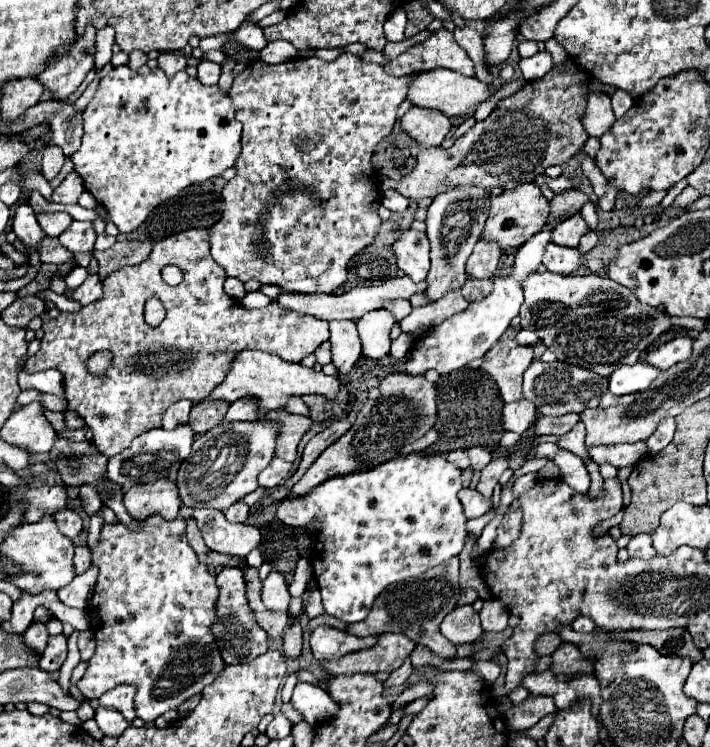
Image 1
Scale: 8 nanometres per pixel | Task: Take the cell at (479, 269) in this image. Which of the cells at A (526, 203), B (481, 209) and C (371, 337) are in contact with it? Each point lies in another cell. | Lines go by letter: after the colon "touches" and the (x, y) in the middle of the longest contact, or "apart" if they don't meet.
A: touches (494, 242)
B: touches (467, 259)
C: apart

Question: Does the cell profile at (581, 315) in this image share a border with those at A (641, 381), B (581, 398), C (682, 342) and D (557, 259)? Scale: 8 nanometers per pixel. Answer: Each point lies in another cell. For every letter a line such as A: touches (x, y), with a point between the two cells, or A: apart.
A: touches (622, 365)
B: touches (583, 367)
C: touches (642, 351)
D: touches (558, 273)

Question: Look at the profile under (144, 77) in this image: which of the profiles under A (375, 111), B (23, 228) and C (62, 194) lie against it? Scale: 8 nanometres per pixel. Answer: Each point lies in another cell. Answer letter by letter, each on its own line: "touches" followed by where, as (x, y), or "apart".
A: touches (241, 130)
B: apart
C: touches (81, 178)

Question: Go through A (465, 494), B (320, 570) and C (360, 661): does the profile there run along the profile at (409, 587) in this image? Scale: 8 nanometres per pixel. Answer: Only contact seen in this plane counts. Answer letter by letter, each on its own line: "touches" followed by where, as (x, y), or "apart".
A: apart
B: touches (401, 580)
C: touches (399, 633)

